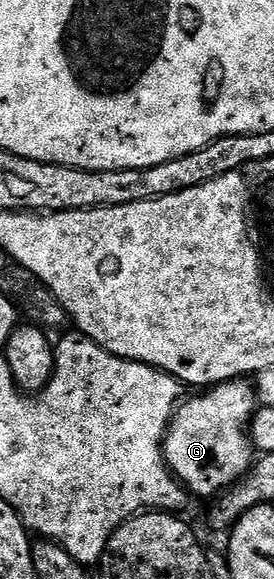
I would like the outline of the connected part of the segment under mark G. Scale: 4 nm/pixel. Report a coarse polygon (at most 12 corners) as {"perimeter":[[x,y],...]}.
{"perimeter":[[249,381],[219,382],[174,411],[162,453],[193,497],[252,465]]}

